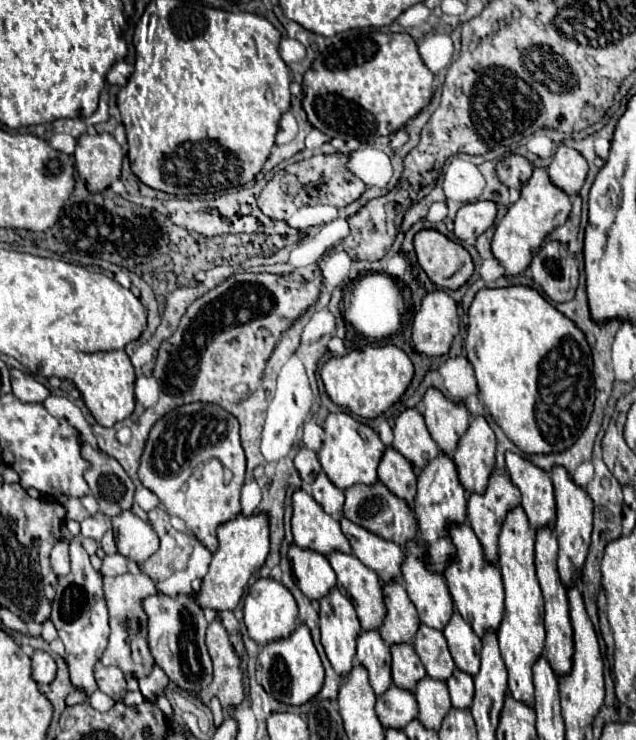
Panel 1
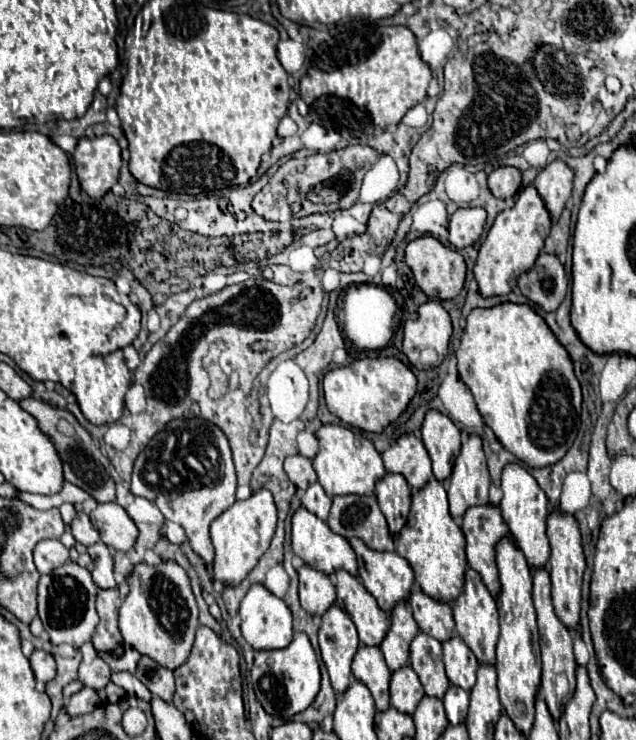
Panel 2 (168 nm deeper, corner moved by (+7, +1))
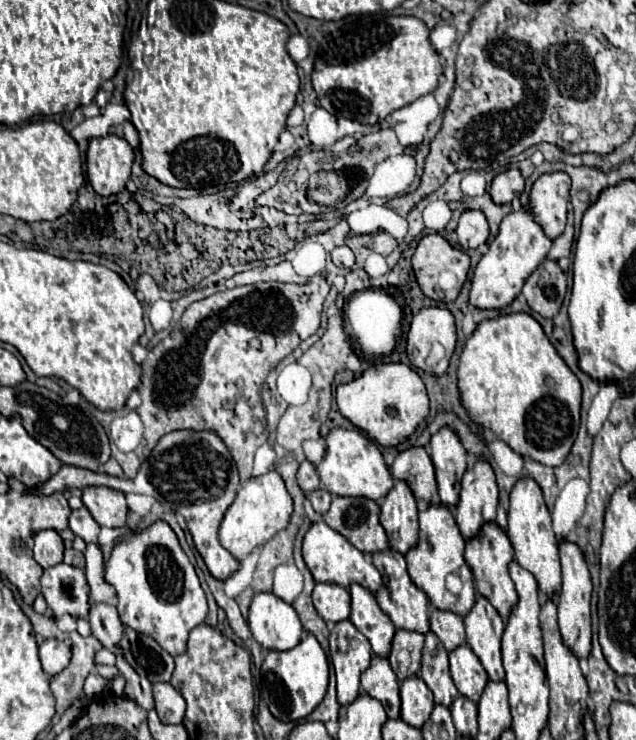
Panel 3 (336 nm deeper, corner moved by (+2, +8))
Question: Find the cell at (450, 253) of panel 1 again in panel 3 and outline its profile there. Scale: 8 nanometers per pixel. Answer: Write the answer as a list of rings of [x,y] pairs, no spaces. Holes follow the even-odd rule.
[[[427,234],[419,240],[417,250],[413,254],[413,270],[415,270],[421,290],[429,298],[437,302],[453,302],[467,280],[469,256],[463,250],[453,248],[441,234]]]

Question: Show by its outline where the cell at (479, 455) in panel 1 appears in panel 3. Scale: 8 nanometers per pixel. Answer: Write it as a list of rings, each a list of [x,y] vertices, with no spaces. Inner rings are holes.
[[[477,456],[473,466],[463,474],[459,502],[455,506],[455,520],[465,540],[473,538],[483,522],[495,520],[497,500],[495,472],[483,456]]]

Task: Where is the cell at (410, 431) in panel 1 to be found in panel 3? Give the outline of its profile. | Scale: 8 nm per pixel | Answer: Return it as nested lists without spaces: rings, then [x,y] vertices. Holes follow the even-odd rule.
[[[411,446],[399,452],[395,462],[391,464],[391,474],[397,480],[405,480],[413,490],[415,498],[431,502],[437,494],[435,468],[423,446]]]

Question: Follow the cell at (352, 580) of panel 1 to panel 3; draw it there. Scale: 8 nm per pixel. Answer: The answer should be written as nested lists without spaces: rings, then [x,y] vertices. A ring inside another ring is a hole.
[[[361,584],[349,586],[351,594],[351,622],[367,636],[371,648],[377,656],[389,656],[391,640],[395,634],[395,626],[379,608],[375,594]]]

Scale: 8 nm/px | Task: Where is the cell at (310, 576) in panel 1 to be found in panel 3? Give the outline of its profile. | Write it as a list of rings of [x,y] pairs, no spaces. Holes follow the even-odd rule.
[[[317,582],[311,594],[313,606],[319,612],[319,616],[325,622],[339,622],[349,618],[349,602],[351,596],[347,592],[347,588],[339,586],[339,584],[325,584],[325,582]]]

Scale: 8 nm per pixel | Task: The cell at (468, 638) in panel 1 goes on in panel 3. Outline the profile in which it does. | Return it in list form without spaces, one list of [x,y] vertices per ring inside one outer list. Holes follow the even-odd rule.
[[[461,644],[449,652],[449,664],[451,664],[451,678],[459,694],[477,702],[489,680],[477,654],[469,648],[469,644]]]

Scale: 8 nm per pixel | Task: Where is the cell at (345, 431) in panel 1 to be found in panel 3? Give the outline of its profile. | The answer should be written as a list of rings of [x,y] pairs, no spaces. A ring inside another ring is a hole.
[[[333,428],[325,436],[325,444],[327,444],[327,452],[321,464],[317,466],[317,472],[327,492],[331,492],[333,496],[365,496],[377,502],[385,498],[385,494],[393,486],[393,476],[385,464],[383,454],[379,452],[373,440],[369,440],[359,430]]]

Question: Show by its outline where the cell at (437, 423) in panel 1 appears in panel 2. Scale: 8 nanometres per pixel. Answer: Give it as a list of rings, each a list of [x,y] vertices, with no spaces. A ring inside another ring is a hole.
[[[428,411],[422,425],[422,443],[432,459],[434,477],[446,481],[460,453],[460,429],[440,411]]]

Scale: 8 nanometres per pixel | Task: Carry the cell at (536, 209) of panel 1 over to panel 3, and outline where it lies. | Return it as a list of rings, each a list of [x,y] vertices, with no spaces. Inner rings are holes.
[[[523,208],[519,212],[509,212],[499,226],[499,234],[489,244],[487,254],[475,266],[471,280],[471,296],[469,302],[477,308],[505,308],[513,302],[513,298],[521,292],[527,276],[541,264],[551,248],[551,240],[545,236],[541,224],[537,224],[533,212]]]

